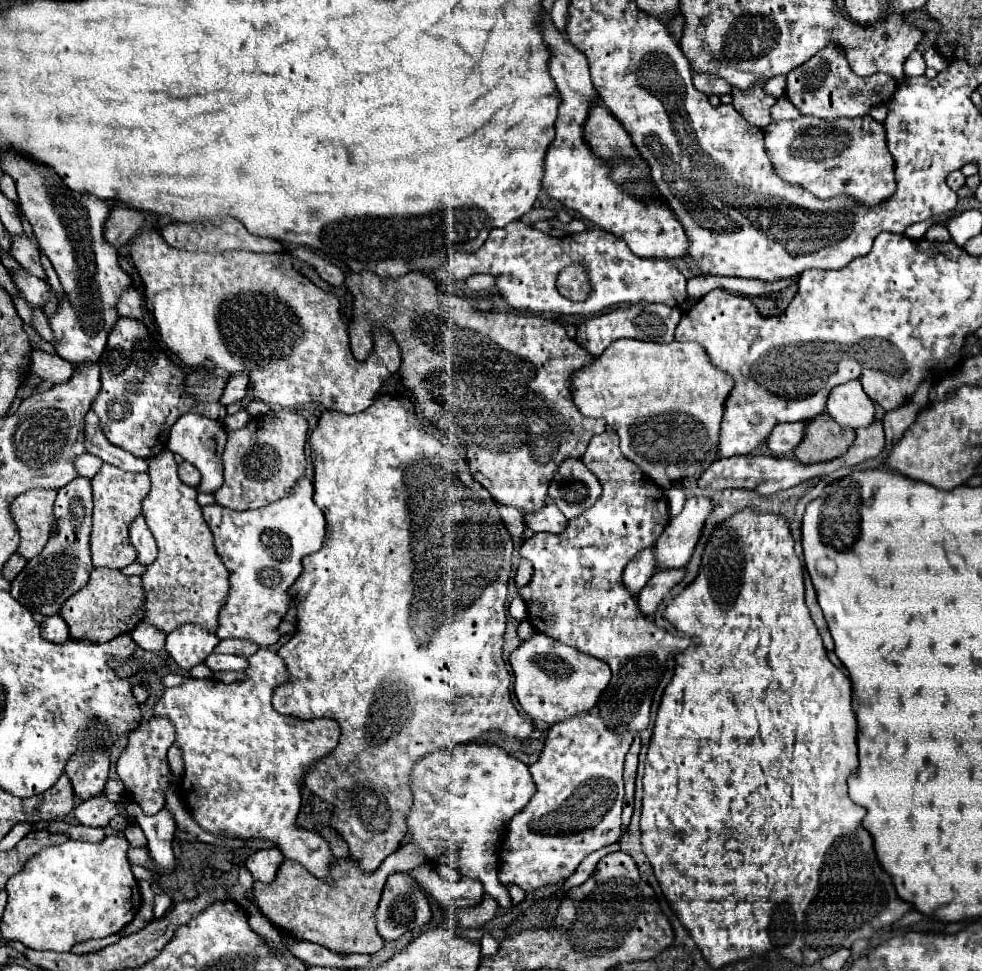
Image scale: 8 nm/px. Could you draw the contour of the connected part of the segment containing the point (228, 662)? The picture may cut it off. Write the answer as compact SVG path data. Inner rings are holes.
M211 654L205 662L203 662L209 670L245 670L247 668L247 660L239 658L239 656L219 656L219 654Z

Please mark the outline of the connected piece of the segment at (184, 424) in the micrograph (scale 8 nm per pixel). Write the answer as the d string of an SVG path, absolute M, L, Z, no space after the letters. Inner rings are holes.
M197 412L183 414L171 428L167 448L177 452L183 460L191 462L201 472L201 482L197 487L199 492L213 493L223 484L223 450L227 444L227 432L221 422L209 420Z

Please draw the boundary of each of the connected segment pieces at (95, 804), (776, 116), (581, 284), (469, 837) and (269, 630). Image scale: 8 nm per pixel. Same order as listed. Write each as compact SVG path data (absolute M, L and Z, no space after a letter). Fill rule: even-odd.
M95 796L95 798L81 802L73 810L73 814L79 820L79 824L83 824L83 826L107 828L109 820L119 814L119 808L117 808L117 804L109 802L105 796Z
M781 96L771 108L771 116L773 116L773 122L781 122L781 120L795 120L801 116L801 112L787 100L787 96Z
M567 266L565 270L559 272L557 288L569 300L583 300L583 298L587 298L589 284L587 284L585 270L579 268L579 266Z
M465 742L453 750L437 750L423 756L411 770L409 786L413 792L413 804L407 814L409 840L425 854L427 862L439 862L453 866L461 876L481 880L485 892L501 908L511 908L507 888L497 878L499 842L507 830L507 822L535 794L535 782L531 782L529 768L509 756L499 744Z
M307 476L299 478L299 482L295 482L295 486L291 488L291 494L283 496L281 500L277 500L265 508L237 512L231 508L223 508L219 504L211 504L211 506L203 508L203 516L215 536L215 550L221 556L225 568L229 570L229 584L231 584L231 592L219 614L217 637L219 639L251 640L251 642L257 642L259 646L275 644L279 640L277 626L289 608L287 590L299 578L299 574L303 570L301 558L311 552L317 552L321 548L323 536L325 536L325 516L313 502L311 480Z

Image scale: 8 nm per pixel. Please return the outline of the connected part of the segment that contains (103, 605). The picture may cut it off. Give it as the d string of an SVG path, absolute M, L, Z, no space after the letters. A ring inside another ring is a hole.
M93 568L87 586L83 586L77 594L65 600L65 604L59 610L59 616L67 622L73 640L105 644L121 634L127 634L143 618L141 578L125 576L123 572L111 568Z

